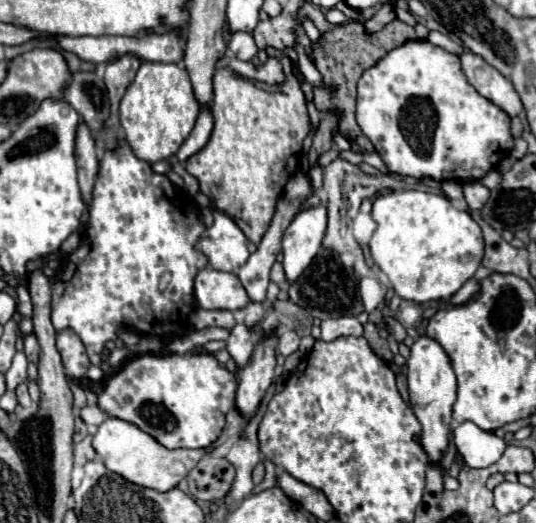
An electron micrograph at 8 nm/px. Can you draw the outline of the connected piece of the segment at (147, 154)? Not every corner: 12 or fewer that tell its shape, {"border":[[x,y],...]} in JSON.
{"border":[[141,63],[121,127],[147,163],[173,157],[199,101],[177,63]]}

